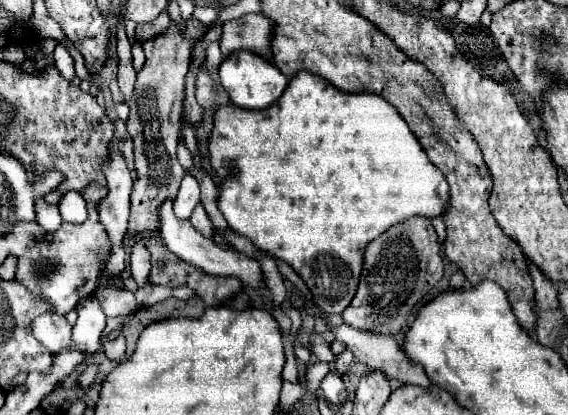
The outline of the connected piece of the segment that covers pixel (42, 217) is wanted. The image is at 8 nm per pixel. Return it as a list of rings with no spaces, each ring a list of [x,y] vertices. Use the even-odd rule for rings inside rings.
[[[38,200],[36,208],[38,208],[38,224],[40,224],[44,230],[48,230],[50,234],[56,232],[56,230],[60,228],[60,224],[62,224],[62,218],[60,218],[58,208],[56,208],[56,206],[50,206],[50,204],[42,202],[42,200]]]

